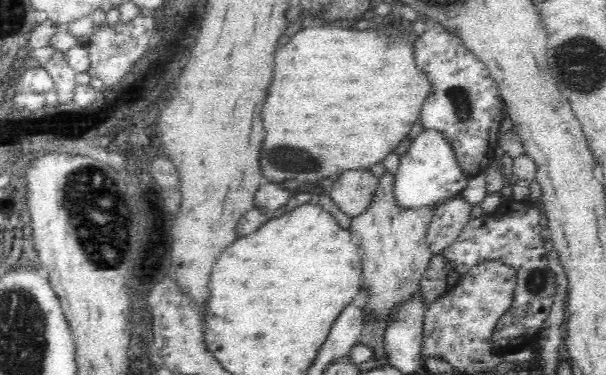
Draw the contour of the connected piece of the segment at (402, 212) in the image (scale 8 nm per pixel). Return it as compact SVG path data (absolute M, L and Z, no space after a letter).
M387 172L380 176L369 208L353 218L349 229L355 235L362 254L363 287L367 293L363 314L377 313L383 323L386 322L389 308L420 291L422 275L433 256L427 232L437 206L431 203L431 206L421 208L404 208L395 197L394 183L395 175Z

